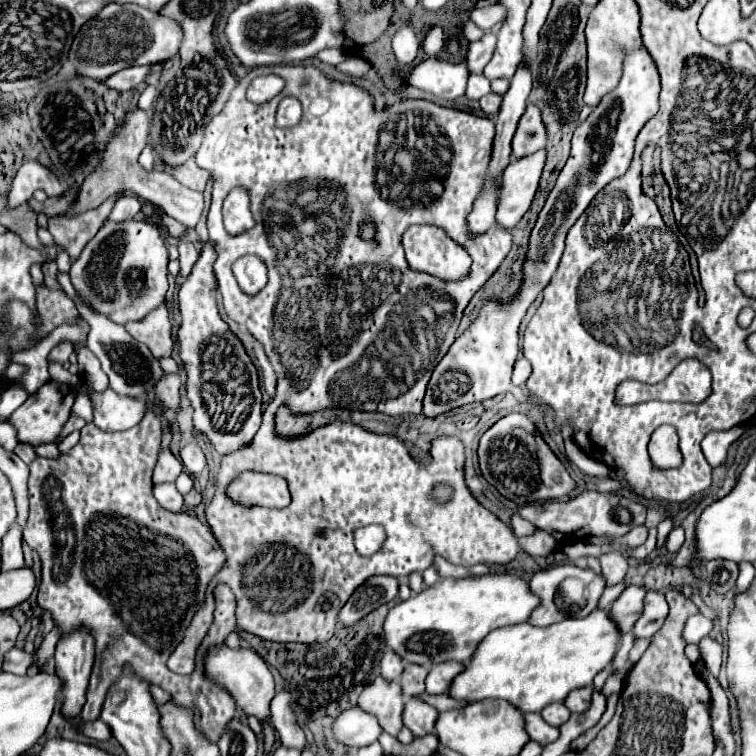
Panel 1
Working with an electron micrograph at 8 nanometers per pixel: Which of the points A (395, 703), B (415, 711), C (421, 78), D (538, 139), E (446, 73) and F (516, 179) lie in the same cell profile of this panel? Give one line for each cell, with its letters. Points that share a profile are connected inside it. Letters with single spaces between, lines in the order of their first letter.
A
B
C E
D
F

